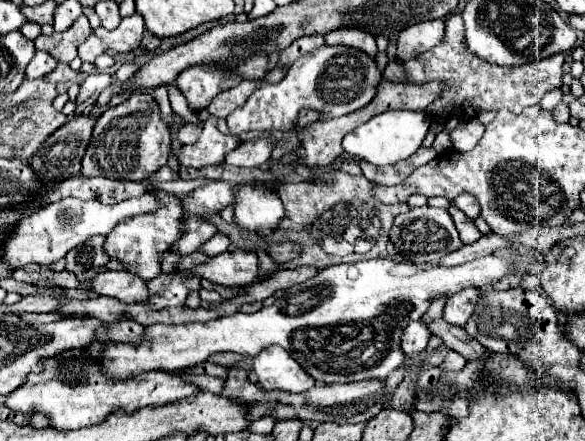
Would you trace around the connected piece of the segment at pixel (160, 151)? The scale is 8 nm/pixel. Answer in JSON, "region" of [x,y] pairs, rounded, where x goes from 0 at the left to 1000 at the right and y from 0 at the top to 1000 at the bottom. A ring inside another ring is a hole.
{"region":[[[227,211],[217,229],[183,247],[162,279],[156,324],[142,356],[142,397],[190,401],[214,410],[248,410],[285,374],[292,297],[272,265],[272,238],[255,211]]]}

